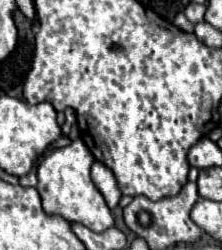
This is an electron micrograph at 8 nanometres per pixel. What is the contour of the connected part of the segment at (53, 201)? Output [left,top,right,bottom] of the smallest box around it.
[37,139,113,233]

